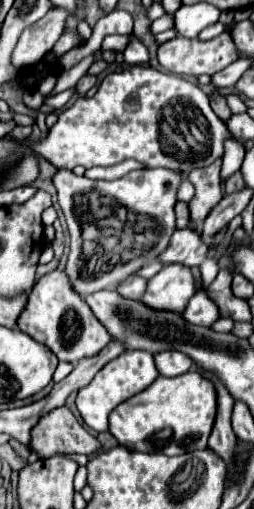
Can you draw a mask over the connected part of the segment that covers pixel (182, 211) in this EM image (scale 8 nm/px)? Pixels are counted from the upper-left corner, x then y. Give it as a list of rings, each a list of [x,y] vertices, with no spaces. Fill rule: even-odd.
[[[179,202],[175,206],[177,212],[177,228],[187,228],[189,226],[189,206],[185,202]]]

